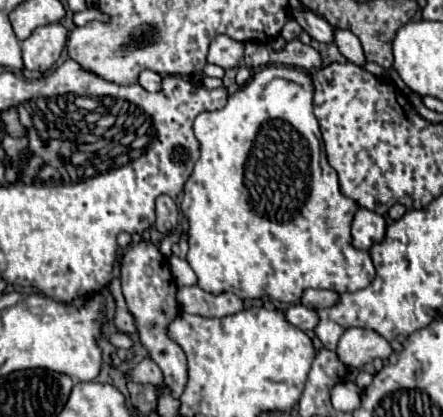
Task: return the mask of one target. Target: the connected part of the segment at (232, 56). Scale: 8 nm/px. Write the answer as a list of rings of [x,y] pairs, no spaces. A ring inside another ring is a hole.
[[[218,35],[208,53],[208,63],[220,65],[222,69],[232,69],[238,67],[244,57],[244,43],[238,43],[226,35]]]

